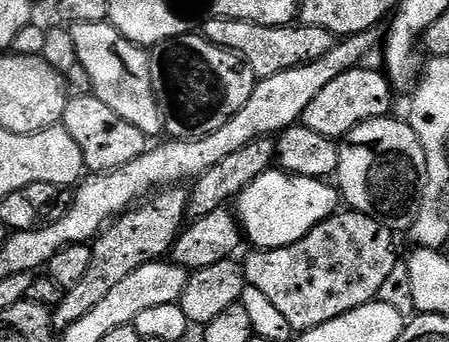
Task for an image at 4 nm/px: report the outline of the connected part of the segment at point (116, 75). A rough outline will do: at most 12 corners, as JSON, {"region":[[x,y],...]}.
{"region":[[75,24],[77,62],[119,118],[161,136],[149,52],[104,24]]}

